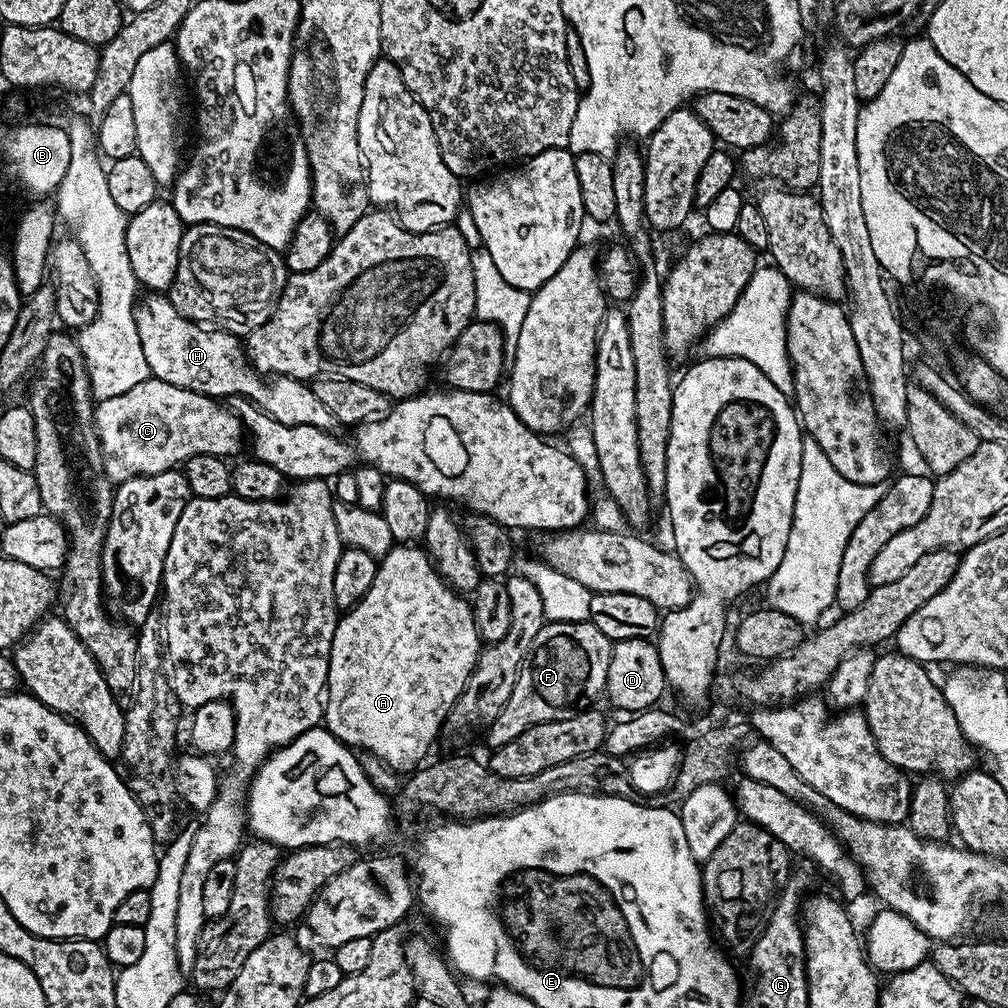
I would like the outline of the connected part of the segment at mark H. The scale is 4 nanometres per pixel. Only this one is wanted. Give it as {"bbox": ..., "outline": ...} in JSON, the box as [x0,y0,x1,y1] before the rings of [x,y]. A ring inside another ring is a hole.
{"bbox":[135,294,332,422],"outline":[[[148,294],[144,305],[135,309],[138,338],[142,342],[142,354],[146,354],[149,373],[162,382],[170,382],[170,386],[182,386],[186,390],[203,392],[213,398],[243,398],[251,400],[257,408],[261,408],[267,416],[285,422],[328,422],[332,420],[330,410],[322,406],[318,394],[314,394],[312,384],[294,380],[290,376],[277,376],[265,379],[248,362],[245,345],[241,337],[230,332],[213,330],[195,320],[188,320],[168,301],[167,295]]]}

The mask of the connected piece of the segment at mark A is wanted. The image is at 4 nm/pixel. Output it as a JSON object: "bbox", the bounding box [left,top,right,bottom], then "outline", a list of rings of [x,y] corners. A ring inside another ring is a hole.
{"bbox":[323,544,482,774],"outline":[[[401,544],[392,547],[388,553],[379,557],[374,582],[370,590],[357,602],[353,608],[347,609],[337,619],[334,630],[334,642],[330,646],[330,662],[328,663],[328,687],[324,701],[323,727],[334,734],[343,744],[347,744],[353,750],[378,754],[390,765],[394,771],[401,774],[411,774],[429,759],[428,751],[436,740],[436,735],[441,735],[444,720],[450,714],[454,702],[462,694],[470,674],[476,668],[476,659],[480,656],[482,641],[478,634],[478,626],[474,622],[471,603],[461,593],[447,584],[436,572],[428,553],[423,547],[410,544]]]}

